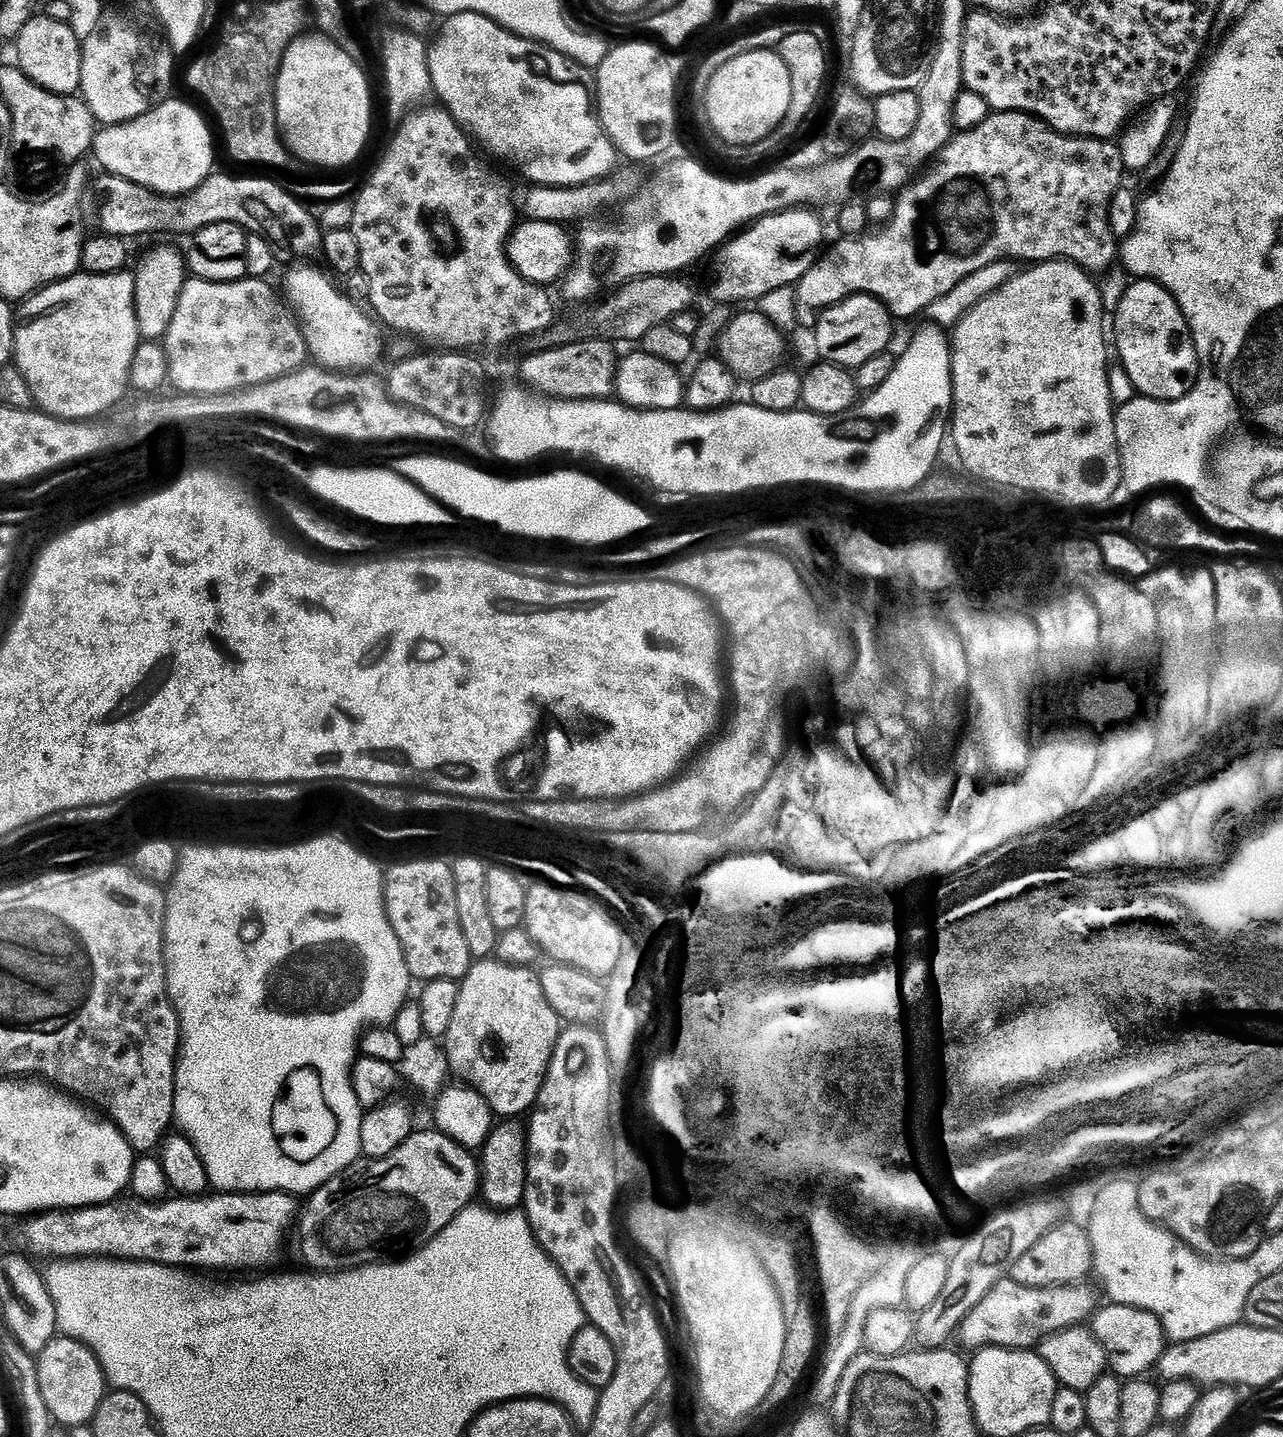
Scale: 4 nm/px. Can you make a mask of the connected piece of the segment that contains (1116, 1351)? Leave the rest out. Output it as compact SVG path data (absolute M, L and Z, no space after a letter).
M1105 1303L1105 1308L1091 1317L1090 1327L1106 1350L1109 1369L1121 1378L1140 1378L1151 1373L1166 1347L1164 1327L1154 1314L1125 1304Z

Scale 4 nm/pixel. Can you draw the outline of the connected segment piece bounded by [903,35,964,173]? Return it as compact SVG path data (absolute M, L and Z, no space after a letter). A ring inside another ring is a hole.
M959 35L952 36L949 40L941 39L936 49L936 57L928 71L928 77L923 88L919 89L922 114L914 134L904 143L904 168L909 173L913 171L916 160L931 161L952 139L952 111L958 94L964 88L964 75L962 74L962 46L963 39Z

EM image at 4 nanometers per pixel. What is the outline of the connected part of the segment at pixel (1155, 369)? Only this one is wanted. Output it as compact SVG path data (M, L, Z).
M1137 279L1124 292L1120 305L1116 308L1116 340L1114 336L1114 352L1120 355L1124 363L1124 372L1128 380L1137 388L1141 397L1150 400L1177 400L1186 394L1200 379L1200 354L1196 350L1196 343L1184 317L1184 311L1169 292L1157 284L1155 280Z

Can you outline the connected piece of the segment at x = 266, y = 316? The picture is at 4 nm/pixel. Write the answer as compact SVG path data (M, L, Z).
M245 278L229 284L219 284L209 280L189 279L185 283L178 310L168 327L168 335L162 343L168 353L168 378L184 388L199 389L228 388L231 384L251 384L252 381L265 380L276 376L276 372L301 371L309 359L310 352L305 350L306 332L292 312L280 301L280 296L264 280Z

